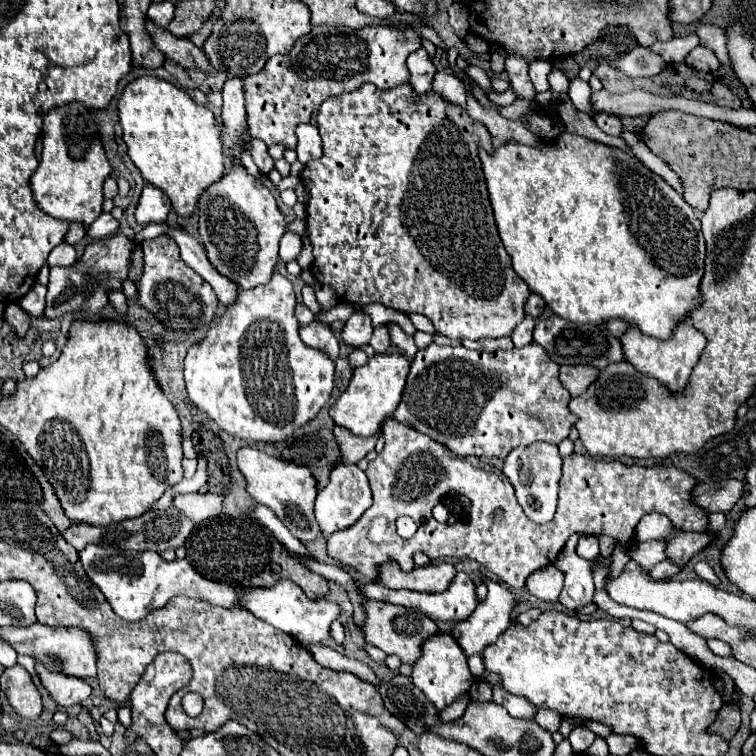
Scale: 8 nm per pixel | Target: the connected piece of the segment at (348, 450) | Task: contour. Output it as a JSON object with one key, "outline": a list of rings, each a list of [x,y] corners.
{"outline":[[[334,424],[332,430],[336,444],[340,446],[340,460],[334,464],[336,466],[350,466],[350,464],[358,464],[370,450],[374,450],[376,438],[380,436],[380,432],[372,438],[364,438],[364,436],[354,436],[352,432],[344,430],[344,426]]]}

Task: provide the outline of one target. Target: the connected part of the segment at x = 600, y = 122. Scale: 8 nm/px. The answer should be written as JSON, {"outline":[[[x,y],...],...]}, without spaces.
{"outline":[[[604,112],[596,114],[594,122],[602,132],[606,132],[610,136],[618,136],[622,132],[622,124],[620,124],[620,118],[616,114],[604,114]]]}

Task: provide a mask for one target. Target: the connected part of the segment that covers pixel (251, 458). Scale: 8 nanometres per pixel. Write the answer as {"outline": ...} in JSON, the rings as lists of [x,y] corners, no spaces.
{"outline":[[[244,446],[238,450],[238,470],[246,478],[246,492],[256,504],[268,506],[298,540],[316,540],[316,536],[320,534],[318,524],[314,520],[316,482],[308,468],[278,460],[274,456],[268,456],[266,452]]]}

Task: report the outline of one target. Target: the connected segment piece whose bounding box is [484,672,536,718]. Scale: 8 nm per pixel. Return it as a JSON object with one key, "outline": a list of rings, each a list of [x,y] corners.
{"outline":[[[486,672],[484,680],[494,684],[494,702],[502,704],[508,710],[510,716],[514,716],[514,718],[534,718],[534,714],[536,714],[534,704],[530,704],[524,696],[514,696],[510,692],[506,692],[504,688],[496,686],[496,674]]]}

